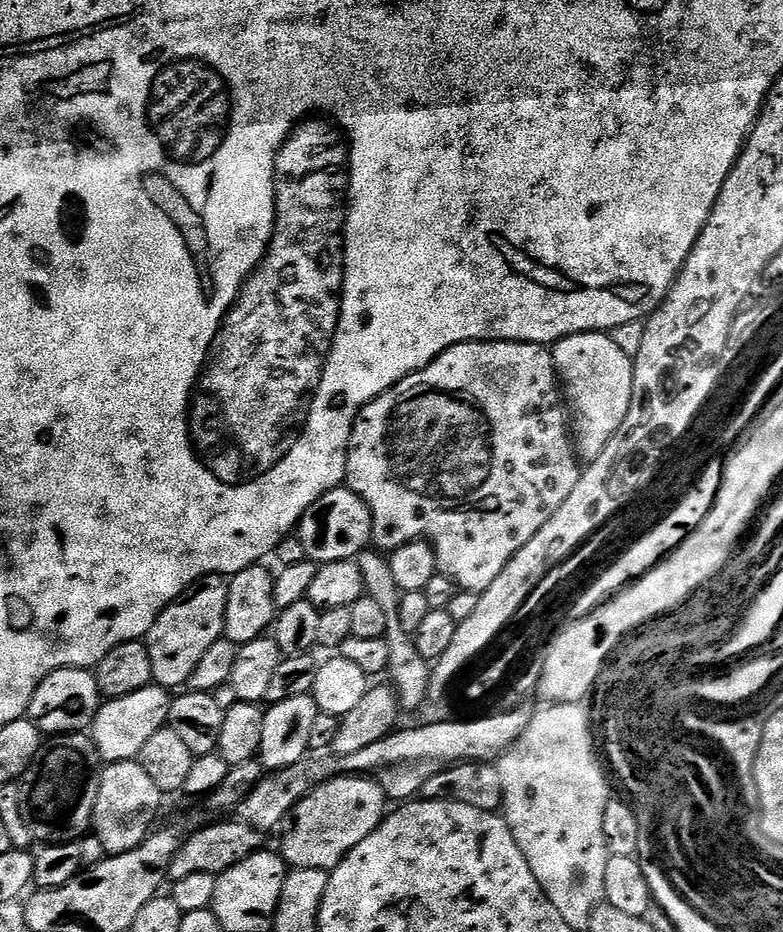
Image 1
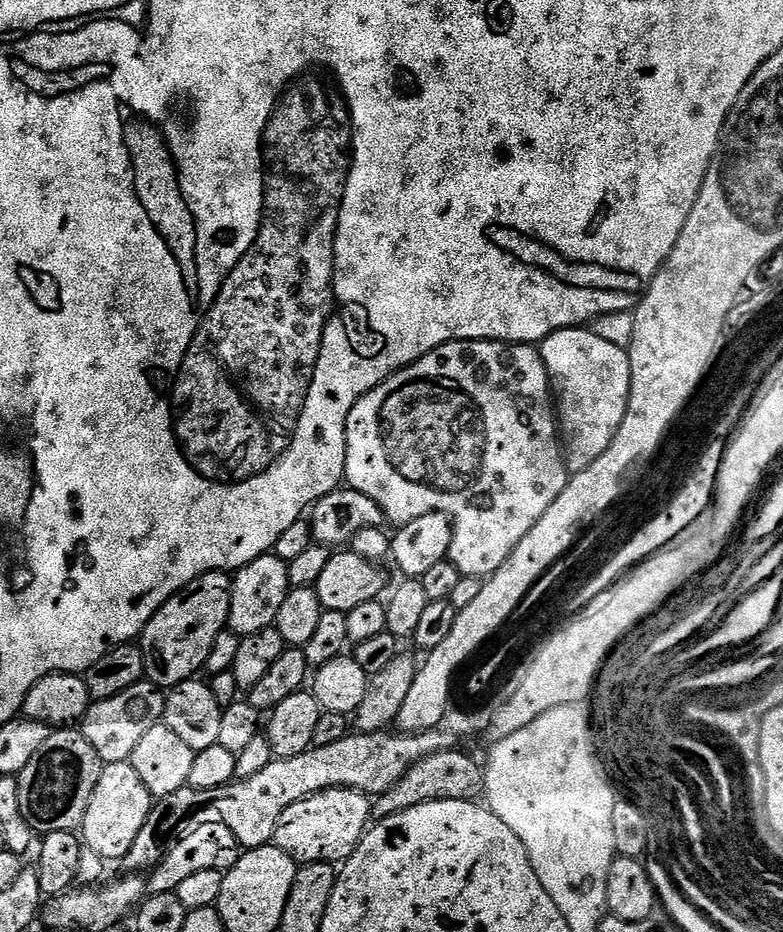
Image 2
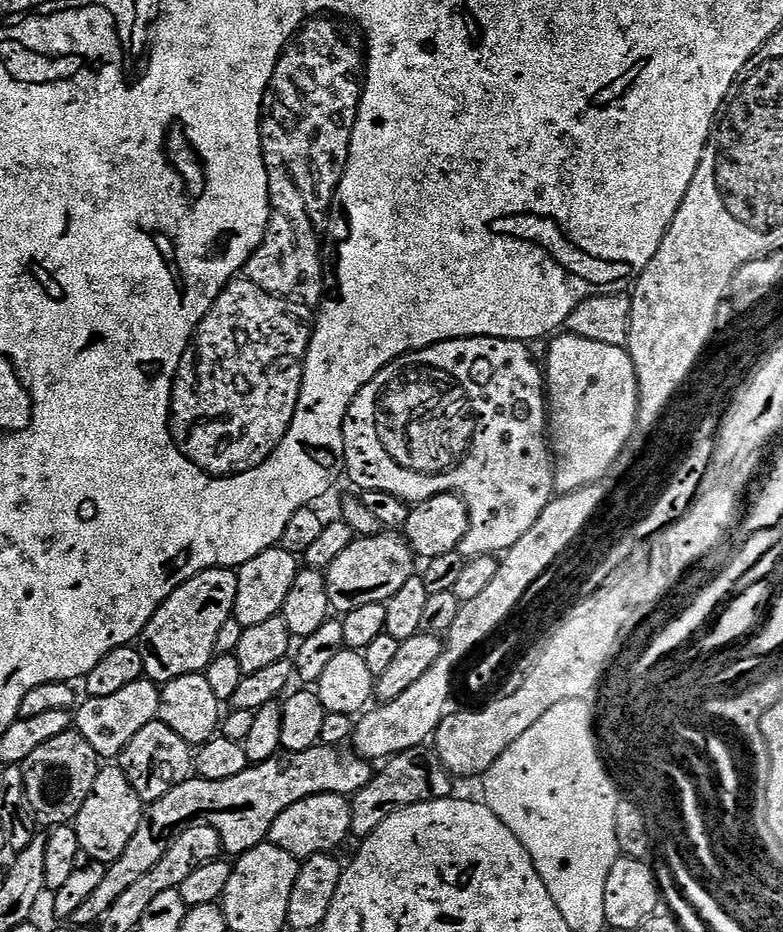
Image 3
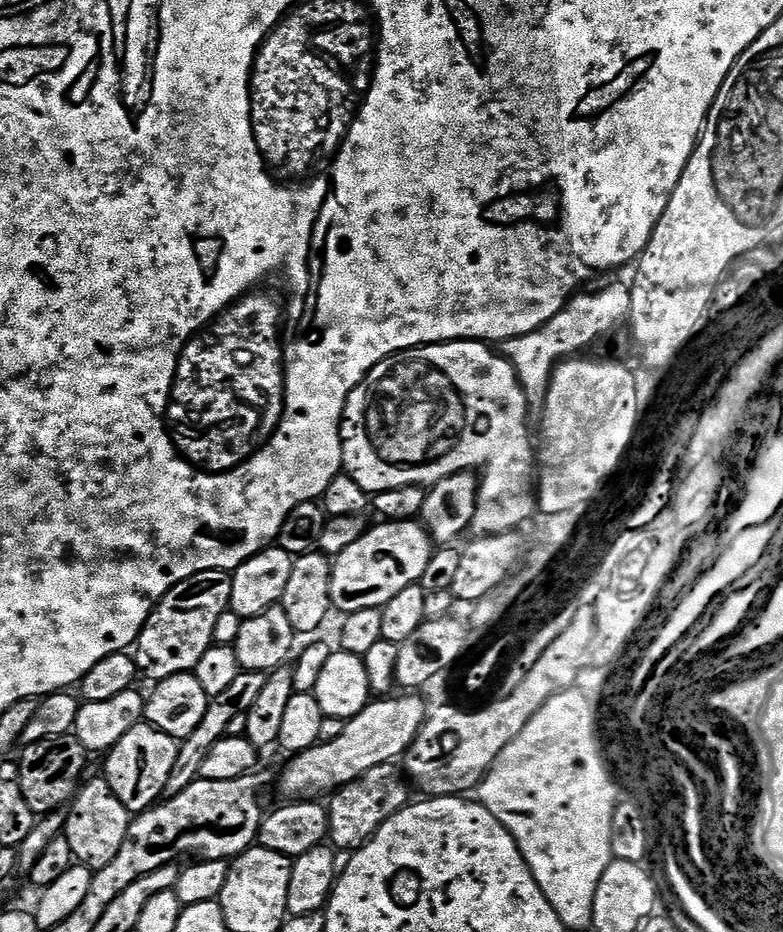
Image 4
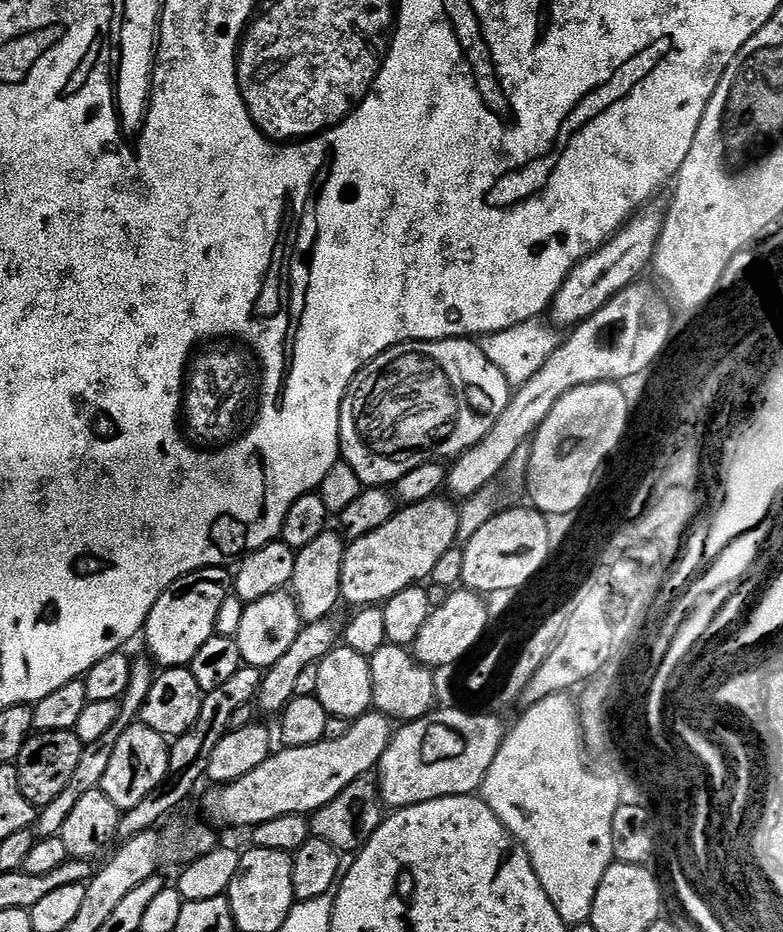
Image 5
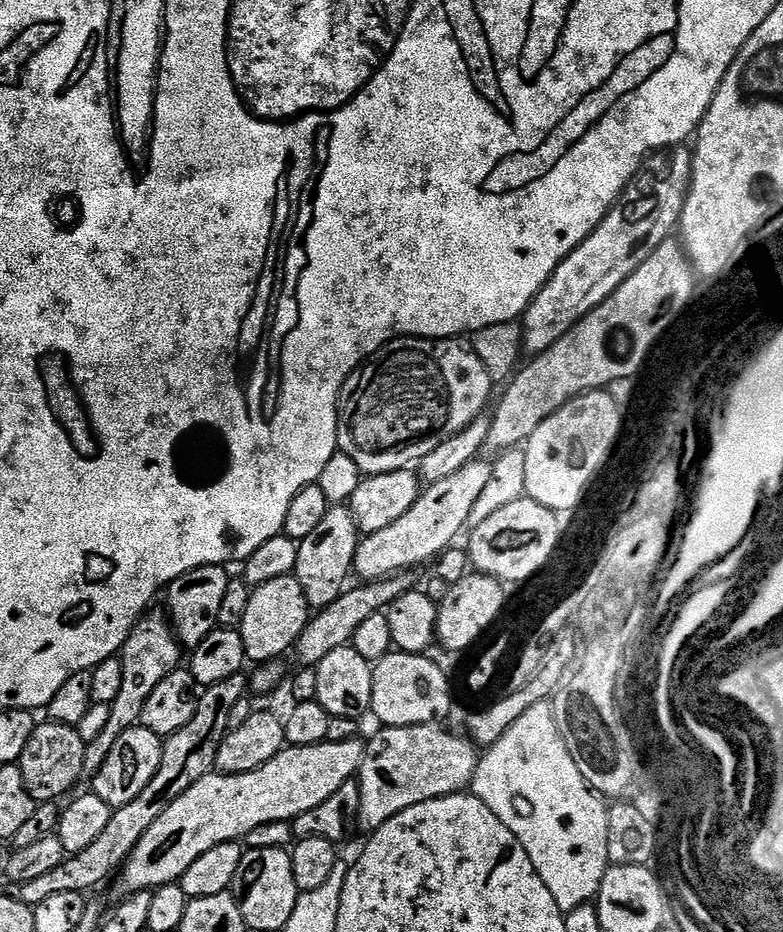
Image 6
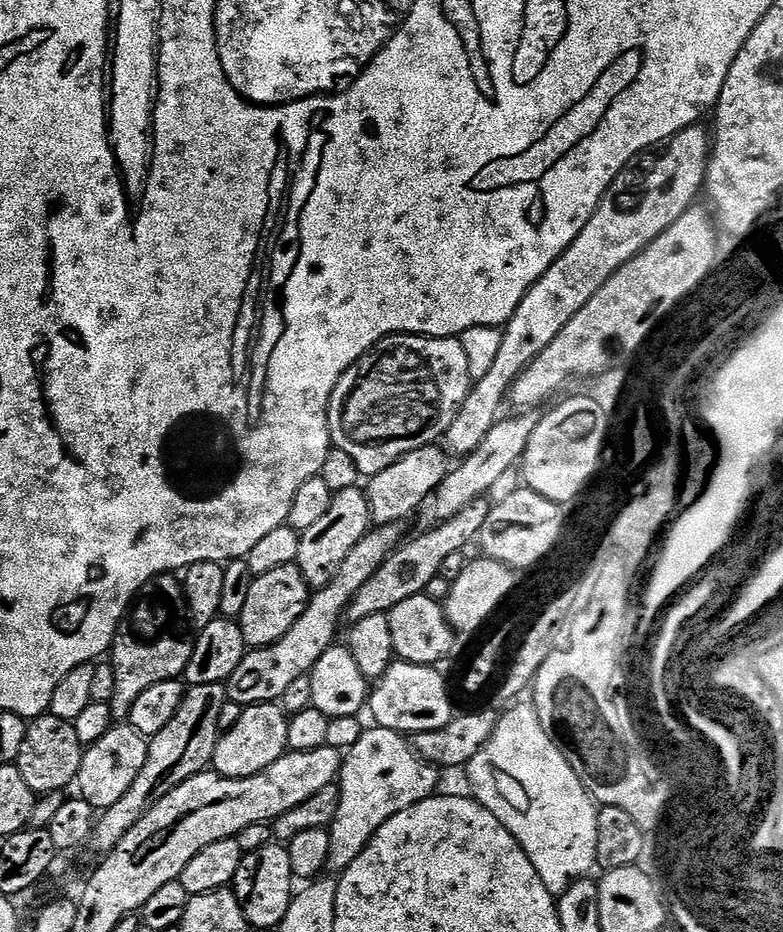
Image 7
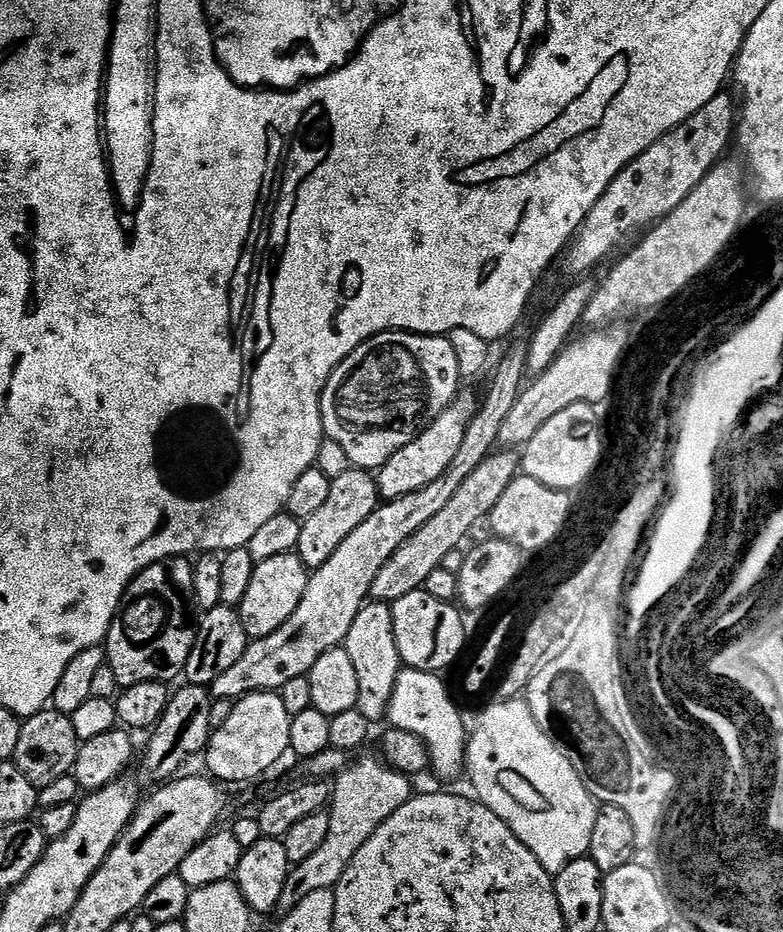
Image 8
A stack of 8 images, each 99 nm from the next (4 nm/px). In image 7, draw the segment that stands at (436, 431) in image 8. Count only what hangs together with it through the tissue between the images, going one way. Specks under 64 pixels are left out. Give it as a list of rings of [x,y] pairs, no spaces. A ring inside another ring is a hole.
[[[427,444],[425,448],[414,450],[405,456],[399,456],[386,470],[367,481],[368,515],[373,525],[397,524],[410,515],[420,503],[427,501],[436,487],[441,484],[450,471],[450,456],[443,447]]]

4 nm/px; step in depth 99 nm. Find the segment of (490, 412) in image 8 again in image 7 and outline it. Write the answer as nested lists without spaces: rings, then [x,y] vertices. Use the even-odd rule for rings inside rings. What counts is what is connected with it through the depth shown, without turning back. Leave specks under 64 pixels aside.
[[[399,523],[373,527],[364,535],[362,542],[358,542],[358,545],[350,550],[350,554],[347,555],[346,560],[339,566],[339,574],[334,576],[327,587],[319,588],[311,595],[308,606],[302,614],[302,618],[286,632],[277,644],[271,644],[269,647],[251,649],[246,652],[243,660],[241,660],[236,670],[234,670],[233,674],[224,684],[229,703],[242,705],[244,707],[256,704],[275,703],[283,699],[287,687],[289,687],[295,679],[311,673],[313,666],[317,664],[319,658],[322,658],[322,654],[324,654],[328,648],[333,647],[335,643],[334,638],[340,624],[339,620],[343,619],[350,601],[353,600],[354,594],[356,594],[366,582],[369,582],[370,578],[379,570],[379,567],[386,562],[401,543],[402,537],[400,537],[400,529],[401,525]]]

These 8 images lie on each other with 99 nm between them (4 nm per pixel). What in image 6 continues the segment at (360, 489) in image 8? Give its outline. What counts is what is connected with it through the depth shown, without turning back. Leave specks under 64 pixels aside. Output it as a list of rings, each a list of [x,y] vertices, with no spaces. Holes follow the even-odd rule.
[[[332,506],[329,507],[326,518],[322,518],[322,522],[314,529],[314,534],[309,534],[305,540],[299,541],[298,558],[300,560],[296,564],[294,575],[302,586],[302,594],[306,594],[309,609],[319,610],[330,606],[330,602],[334,602],[334,598],[338,598],[344,593],[346,585],[349,583],[349,581],[347,582],[348,575],[351,577],[354,572],[356,545],[360,543],[361,539],[361,533],[356,530],[350,508],[348,506]]]

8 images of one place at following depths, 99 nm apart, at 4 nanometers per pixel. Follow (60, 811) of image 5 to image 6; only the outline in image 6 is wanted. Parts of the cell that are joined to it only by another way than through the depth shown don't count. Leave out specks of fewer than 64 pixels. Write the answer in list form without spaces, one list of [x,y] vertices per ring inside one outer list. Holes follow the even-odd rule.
[[[153,607],[140,617],[134,630],[126,638],[118,653],[122,662],[122,686],[118,686],[118,698],[108,705],[110,718],[106,721],[106,727],[102,734],[94,738],[94,742],[84,745],[84,771],[85,777],[91,778],[106,760],[106,754],[110,754],[114,742],[118,742],[118,734],[122,734],[127,728],[135,728],[140,724],[140,715],[146,700],[153,693],[154,688],[181,663],[180,652],[182,645],[176,639],[176,633],[169,621],[169,613],[163,607]]]

